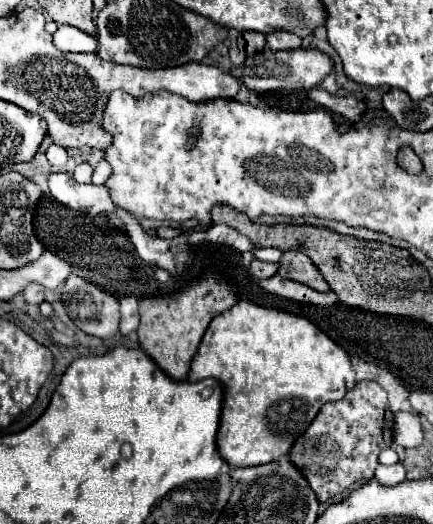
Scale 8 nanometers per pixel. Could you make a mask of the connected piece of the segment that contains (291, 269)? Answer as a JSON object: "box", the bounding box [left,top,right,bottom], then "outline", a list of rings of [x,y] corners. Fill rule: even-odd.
{"box":[279,251,329,293],"outline":[[[285,251],[283,253],[279,275],[285,279],[305,283],[305,285],[309,285],[321,293],[325,293],[329,289],[323,275],[317,271],[317,267],[313,267],[313,261],[301,251]]]}

